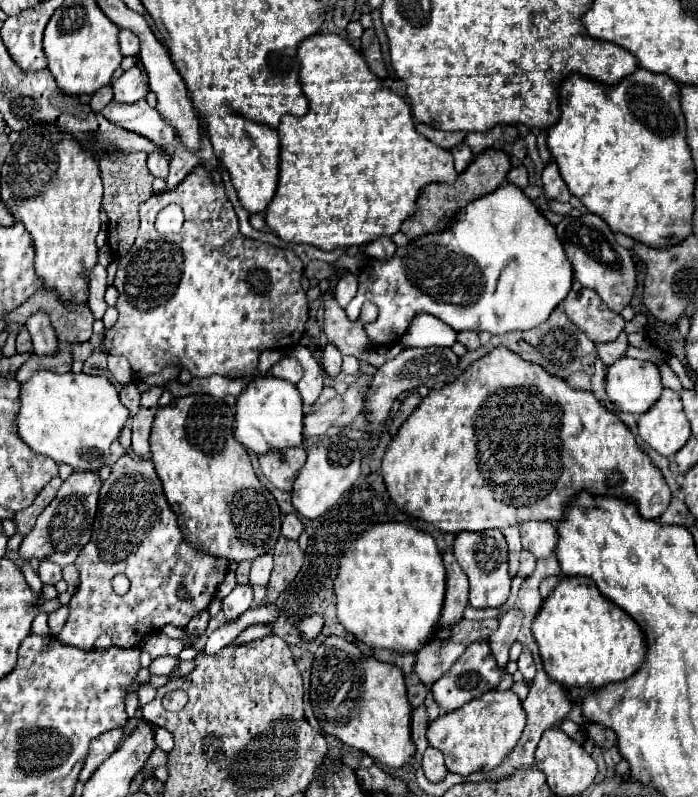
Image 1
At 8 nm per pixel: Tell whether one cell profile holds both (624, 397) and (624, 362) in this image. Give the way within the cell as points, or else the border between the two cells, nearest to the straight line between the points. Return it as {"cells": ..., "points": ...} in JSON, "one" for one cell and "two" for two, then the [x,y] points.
{"cells":"one","points":[[625,380]]}

